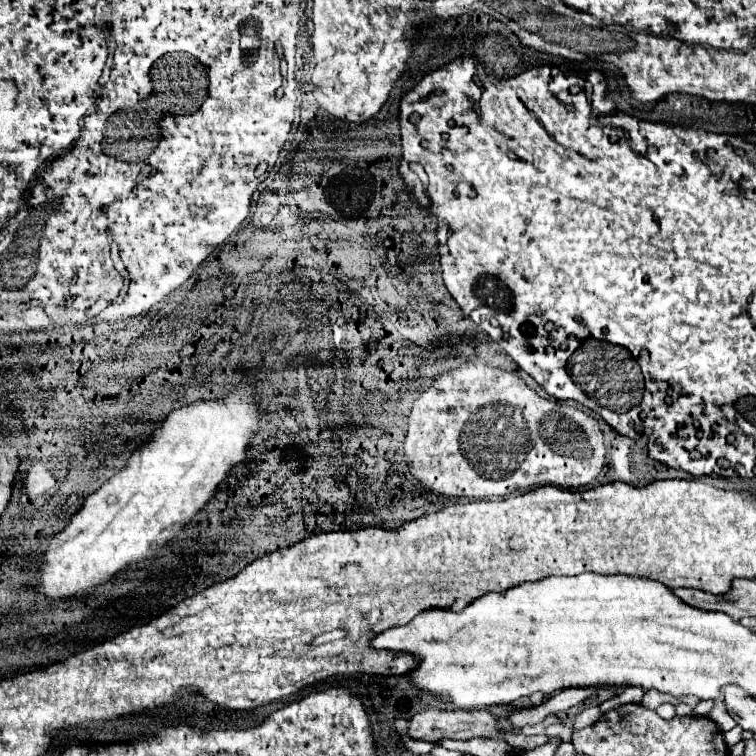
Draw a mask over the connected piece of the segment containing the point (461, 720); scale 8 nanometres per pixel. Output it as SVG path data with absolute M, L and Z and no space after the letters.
M425 709L409 719L409 737L429 743L441 739L493 737L497 717L489 711L439 711Z

